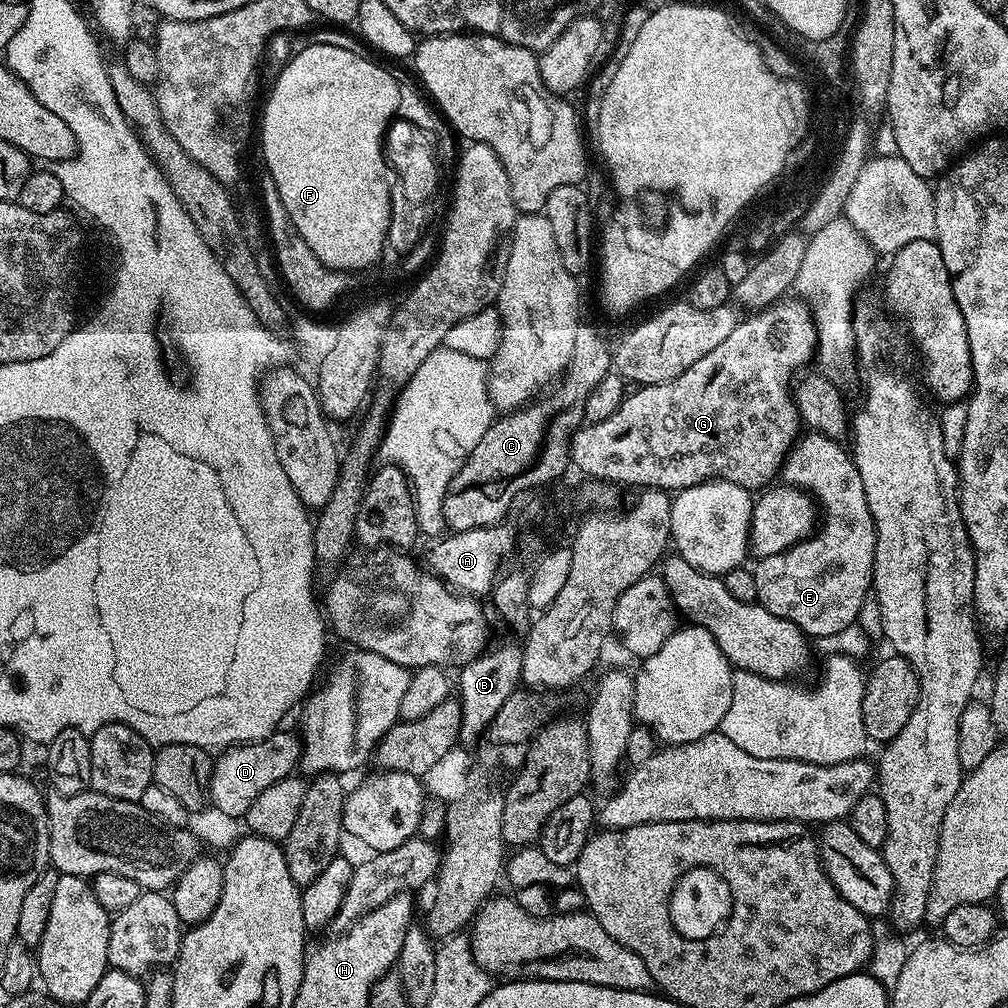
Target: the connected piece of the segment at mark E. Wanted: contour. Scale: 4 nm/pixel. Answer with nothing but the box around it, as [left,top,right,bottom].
[752,430,876,638]

